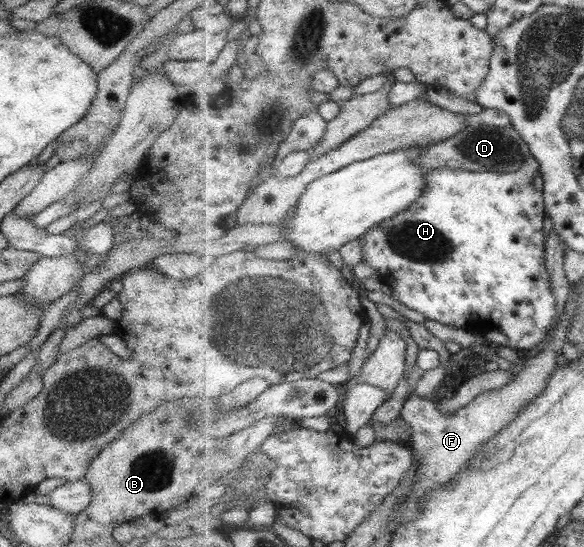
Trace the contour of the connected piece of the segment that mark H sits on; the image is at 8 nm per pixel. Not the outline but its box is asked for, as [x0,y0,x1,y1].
[364,155,558,353]

